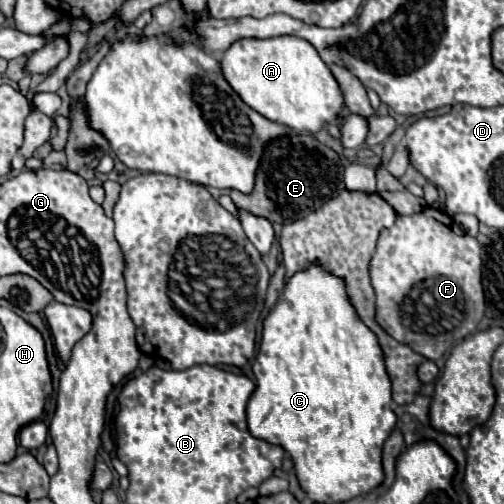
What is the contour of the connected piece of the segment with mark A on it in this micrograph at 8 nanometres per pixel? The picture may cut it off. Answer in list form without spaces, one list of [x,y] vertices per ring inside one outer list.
[[[299,37],[239,39],[223,53],[221,71],[225,81],[251,109],[297,133],[317,133],[343,107],[339,85],[329,67],[321,61],[315,47]]]

